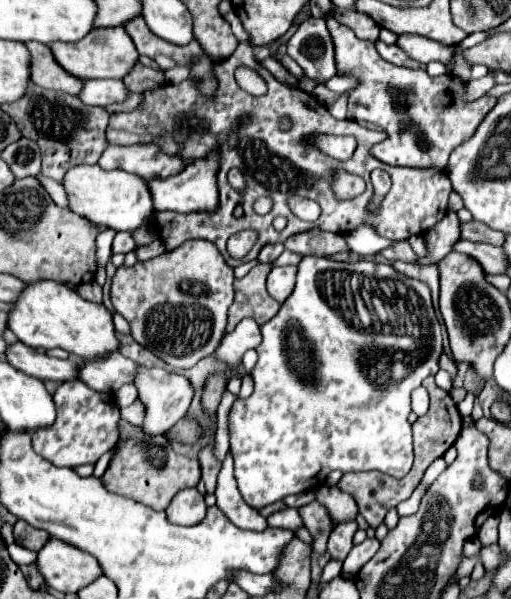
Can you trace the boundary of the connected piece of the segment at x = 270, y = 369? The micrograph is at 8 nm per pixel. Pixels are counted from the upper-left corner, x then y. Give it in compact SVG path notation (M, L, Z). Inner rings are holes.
M303 256L303 260L297 264L297 282L291 292L291 296L281 304L281 310L261 326L263 342L257 348L259 362L253 368L251 376L255 380L255 392L247 400L235 400L229 410L229 442L231 442L231 456L235 460L235 478L239 492L243 500L261 510L267 504L275 504L283 500L289 494L307 492L313 488L319 488L325 482L325 476L333 470L341 472L383 472L393 478L403 478L411 470L413 464L413 440L411 440L411 424L407 416L411 414L411 392L421 386L421 382L435 374L439 370L439 356L443 352L441 348L441 332L439 332L439 320L435 316L433 304L431 304L431 288L423 280L407 278L407 292L399 292L399 312L393 312L393 318L381 324L381 330L367 330L361 326L355 306L355 294L363 286L363 282L371 280L395 280L399 272L391 264L383 262L369 262L369 260L357 260L357 262L335 262L331 258L319 258L319 256ZM419 316L423 316L423 326L427 328L427 336L423 334L423 340L415 338L415 326L419 328ZM291 324L299 324L303 328L305 340L309 340L311 348L315 348L315 372L311 370L311 376L301 378L297 374L297 368L287 364L285 358L285 338L291 330ZM381 334L387 334L387 348L427 348L427 356L423 364L407 380L398 383L390 383L386 386L371 384L363 372L359 372L359 348L363 344L381 344Z

